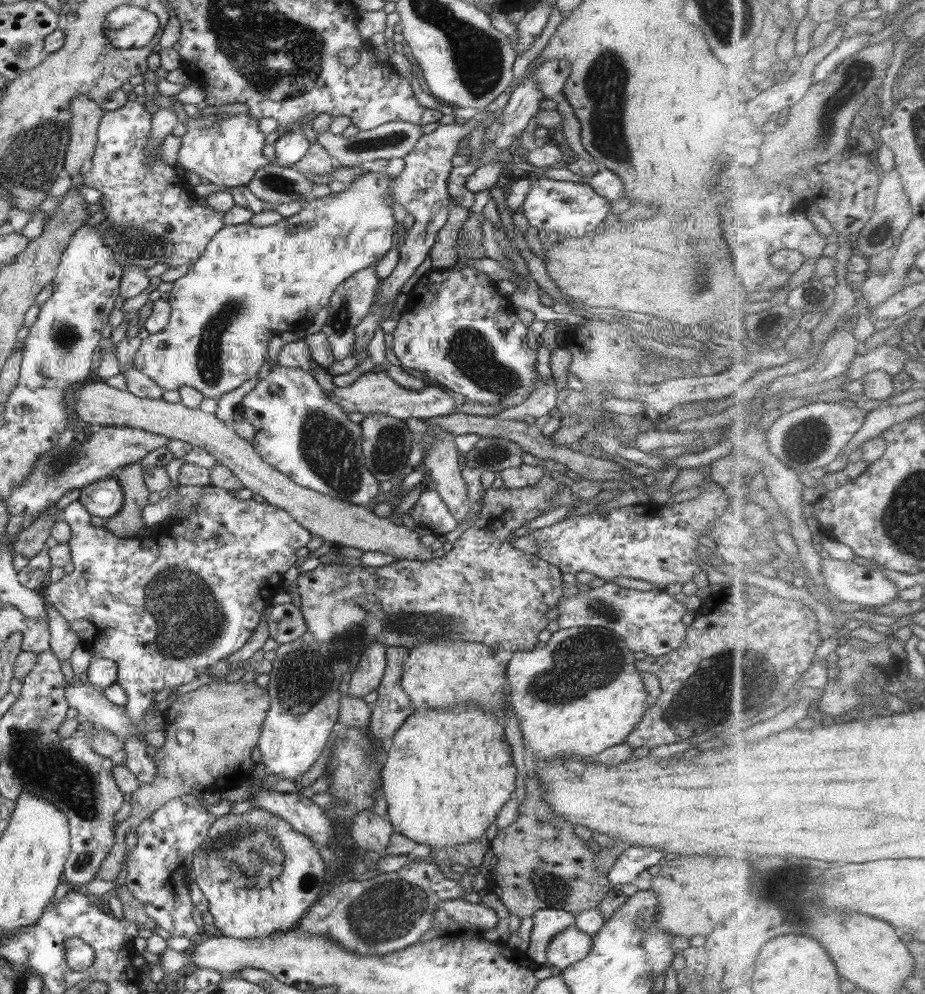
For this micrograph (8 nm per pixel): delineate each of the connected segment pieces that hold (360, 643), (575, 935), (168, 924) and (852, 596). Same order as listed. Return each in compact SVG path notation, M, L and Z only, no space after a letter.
M541 473L539 482L536 486L528 486L528 488L522 489L512 489L506 486L500 488L488 488L483 496L482 510L480 510L478 520L476 520L476 522L474 522L474 524L472 524L472 526L458 538L453 544L453 548L449 552L446 552L442 558L433 558L432 560L424 560L424 562L420 562L420 560L398 560L396 564L382 566L382 568L367 565L352 567L348 565L326 565L320 563L314 570L299 573L296 582L298 586L297 592L300 594L302 603L300 610L302 611L308 631L298 638L298 640L280 644L276 649L276 658L271 662L268 662L266 668L270 677L267 689L271 698L271 707L268 709L267 717L262 725L257 745L262 757L260 763L266 765L268 774L275 774L276 776L281 776L282 778L287 778L288 780L293 781L295 778L300 777L304 772L308 771L318 760L318 756L322 754L322 750L324 750L326 744L328 744L328 736L330 736L330 732L332 732L332 727L339 720L339 704L341 697L341 692L339 690L341 676L347 671L351 671L353 667L358 664L362 653L368 648L368 645L372 641L380 641L386 647L403 646L410 649L419 644L438 642L445 638L446 640L462 640L485 644L495 651L509 649L513 652L532 650L539 643L539 633L548 626L548 610L550 610L550 608L555 608L559 603L559 598L563 597L563 573L556 566L550 564L550 562L544 562L544 560L540 560L540 558L534 554L526 554L526 552L522 552L522 550L517 550L512 546L510 541L512 538L515 538L512 531L524 527L526 523L552 511L552 507L550 507L550 499L554 497L554 491L558 491L558 489L562 489L564 486L564 484L558 482L558 479L554 479L550 475Z
M570 926L552 938L547 948L547 965L562 971L586 958L592 948L592 937Z
M190 793L174 798L154 811L146 820L143 820L135 829L138 842L128 857L128 873L125 887L144 906L146 914L156 921L160 928L174 936L184 936L189 939L198 937L200 927L192 920L193 904L190 900L189 886L194 882L192 864L195 852L208 836L210 826L217 819L200 805L196 797Z
M826 558L822 562L822 573L825 576L825 584L831 592L842 601L859 603L862 606L882 606L886 604L897 604L898 594L901 588L898 583L890 580L884 573L869 566L862 566L858 562L835 560Z

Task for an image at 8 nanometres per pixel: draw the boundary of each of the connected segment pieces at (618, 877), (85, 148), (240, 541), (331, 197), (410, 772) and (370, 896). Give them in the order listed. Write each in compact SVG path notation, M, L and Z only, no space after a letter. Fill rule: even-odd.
M631 846L624 849L605 874L611 886L630 884L640 872L658 864L666 852L651 848L651 846Z
M81 93L76 94L76 97L71 100L71 113L73 114L73 118L71 118L69 122L71 135L70 138L68 138L68 147L66 148L63 167L71 178L79 176L84 167L84 163L92 160L98 138L97 130L105 111L106 110L102 109L99 104L96 104L96 102Z
M213 485L206 486L204 493L198 497L198 501L190 505L190 511L184 515L184 522L176 524L176 526L170 526L168 534L160 534L160 540L150 540L144 535L128 538L119 537L103 526L92 526L90 517L90 512L79 501L72 502L64 508L61 520L64 520L71 529L71 537L67 544L71 551L71 561L74 563L75 569L72 573L65 574L64 578L60 580L47 583L39 592L44 600L49 600L54 605L54 608L66 618L70 628L79 635L81 638L80 646L87 647L93 657L109 658L117 664L116 683L127 694L128 703L124 707L127 708L127 715L130 716L133 725L137 728L137 734L129 734L126 740L122 740L123 749L127 756L124 766L136 775L141 784L146 784L154 780L157 771L154 760L146 755L148 744L144 735L144 728L147 728L146 720L143 717L145 710L154 701L156 694L164 690L164 688L170 688L175 692L178 686L188 684L188 682L197 679L200 674L207 673L207 668L214 666L222 658L227 658L229 654L238 652L246 644L248 638L254 634L260 622L260 616L263 615L268 603L272 601L276 591L281 589L283 576L297 562L296 551L306 546L313 535L305 527L295 522L288 512L280 510L276 506L268 503L260 504L260 502L255 502L253 499L238 500L232 492Z
M366 171L358 175L344 192L330 193L323 198L302 203L302 209L297 214L284 217L280 222L270 226L258 226L254 223L242 223L241 225L224 225L206 245L204 254L192 263L184 276L174 281L170 297L167 301L171 306L171 315L166 329L156 334L149 334L141 340L140 348L134 355L133 362L138 370L151 378L163 390L179 390L181 386L191 386L201 392L205 398L218 399L226 392L236 390L246 380L257 376L258 370L264 366L266 360L266 346L269 337L286 332L306 331L314 320L314 316L330 302L334 290L355 272L368 268L371 264L378 264L382 257L392 248L392 235L397 222L394 219L394 211L389 205L389 186L393 179L385 174L385 171Z
M459 704L459 706L443 708L443 710L438 711L423 707L422 709L416 709L394 733L391 745L385 752L386 760L380 768L379 788L382 789L382 794L384 794L387 802L386 819L395 826L398 832L407 836L410 840L430 848L446 848L447 846L466 844L486 836L486 830L494 824L500 809L508 800L514 797L517 770L512 758L512 748L504 740L506 740L504 726L500 726L496 722L496 716L482 712L481 708L476 708L473 704L471 706Z
M414 858L412 863L398 871L382 873L367 880L348 880L336 884L330 893L318 899L297 924L298 932L307 934L327 934L336 944L348 952L359 956L388 954L412 946L420 936L431 928L431 920L439 902L463 897L465 894L460 882L447 878L434 863Z

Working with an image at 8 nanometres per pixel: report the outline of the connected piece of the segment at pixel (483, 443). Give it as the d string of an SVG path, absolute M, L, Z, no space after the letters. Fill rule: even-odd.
M482 437L469 451L462 454L463 466L491 470L495 473L505 468L520 466L523 448L505 438Z

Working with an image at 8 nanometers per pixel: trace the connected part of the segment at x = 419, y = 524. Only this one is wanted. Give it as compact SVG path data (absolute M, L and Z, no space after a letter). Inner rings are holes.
M435 489L422 492L409 514L416 523L416 530L420 536L445 536L459 525Z

